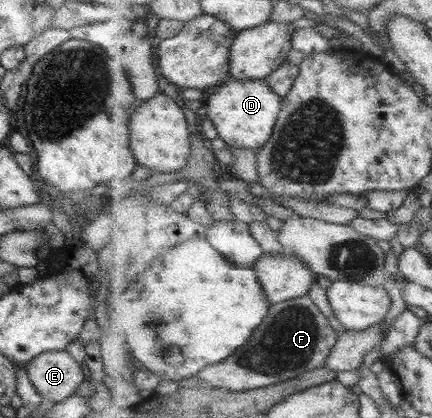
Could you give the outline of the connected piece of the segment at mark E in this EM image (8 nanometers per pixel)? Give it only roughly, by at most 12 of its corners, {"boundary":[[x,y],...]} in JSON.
{"boundary":[[64,350],[23,367],[43,400],[73,395],[86,371]]}

